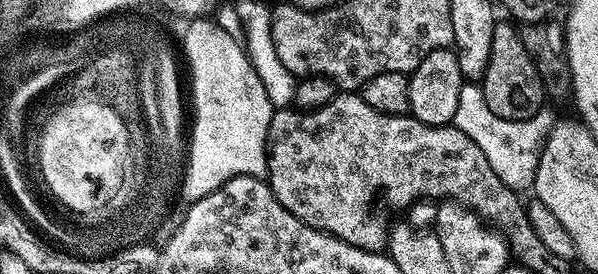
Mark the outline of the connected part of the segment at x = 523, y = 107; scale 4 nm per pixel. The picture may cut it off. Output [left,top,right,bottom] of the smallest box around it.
[480,23,544,119]

